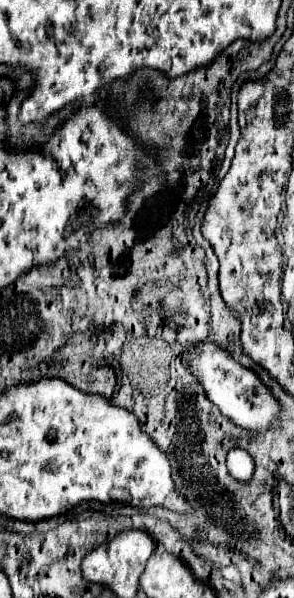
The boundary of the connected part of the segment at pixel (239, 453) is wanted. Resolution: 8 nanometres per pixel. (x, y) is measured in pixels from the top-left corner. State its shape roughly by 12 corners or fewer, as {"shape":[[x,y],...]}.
{"shape":[[245,450],[227,452],[227,470],[237,482],[253,476],[253,460]]}

